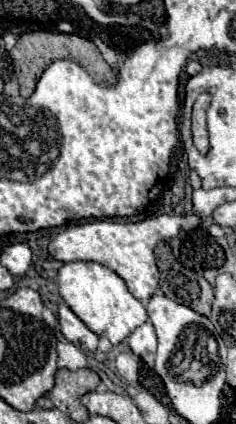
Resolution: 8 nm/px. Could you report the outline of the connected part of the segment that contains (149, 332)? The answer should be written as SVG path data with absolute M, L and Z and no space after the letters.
M150 322L138 326L138 328L128 336L128 346L132 348L132 352L134 352L144 364L151 369L154 367L157 336L155 330L152 330L152 324L150 324Z

